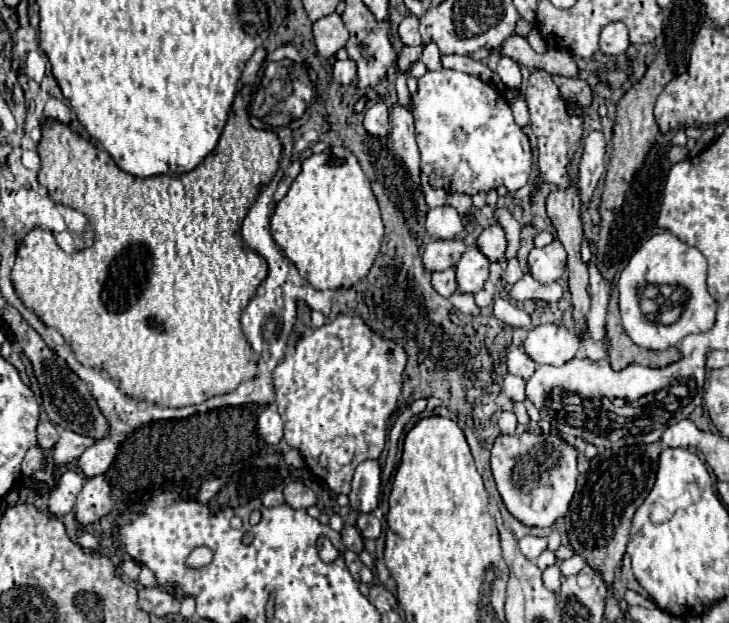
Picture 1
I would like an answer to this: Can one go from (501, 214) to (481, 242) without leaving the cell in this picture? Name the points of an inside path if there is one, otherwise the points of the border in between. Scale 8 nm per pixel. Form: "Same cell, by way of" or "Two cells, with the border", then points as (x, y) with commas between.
Two cells, with the border (499, 224), (504, 228), (505, 236), (507, 239), (507, 249), (503, 261)

